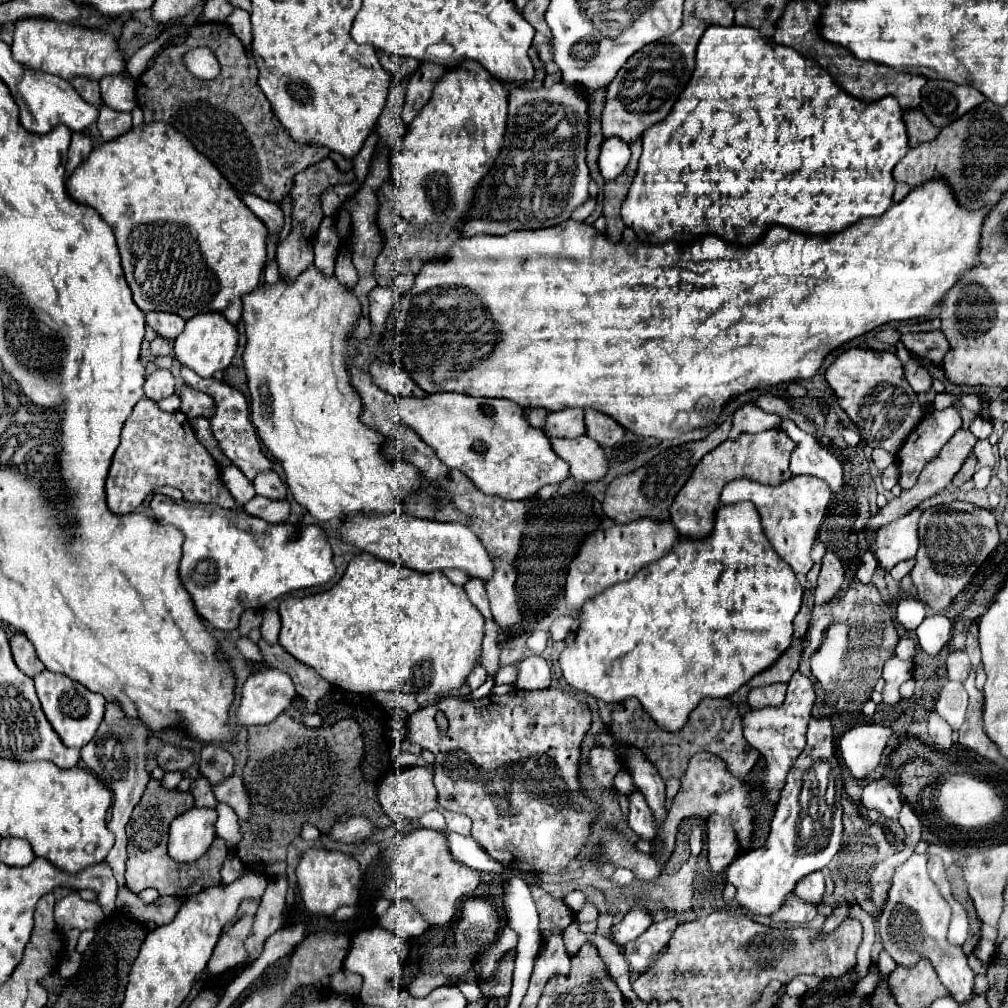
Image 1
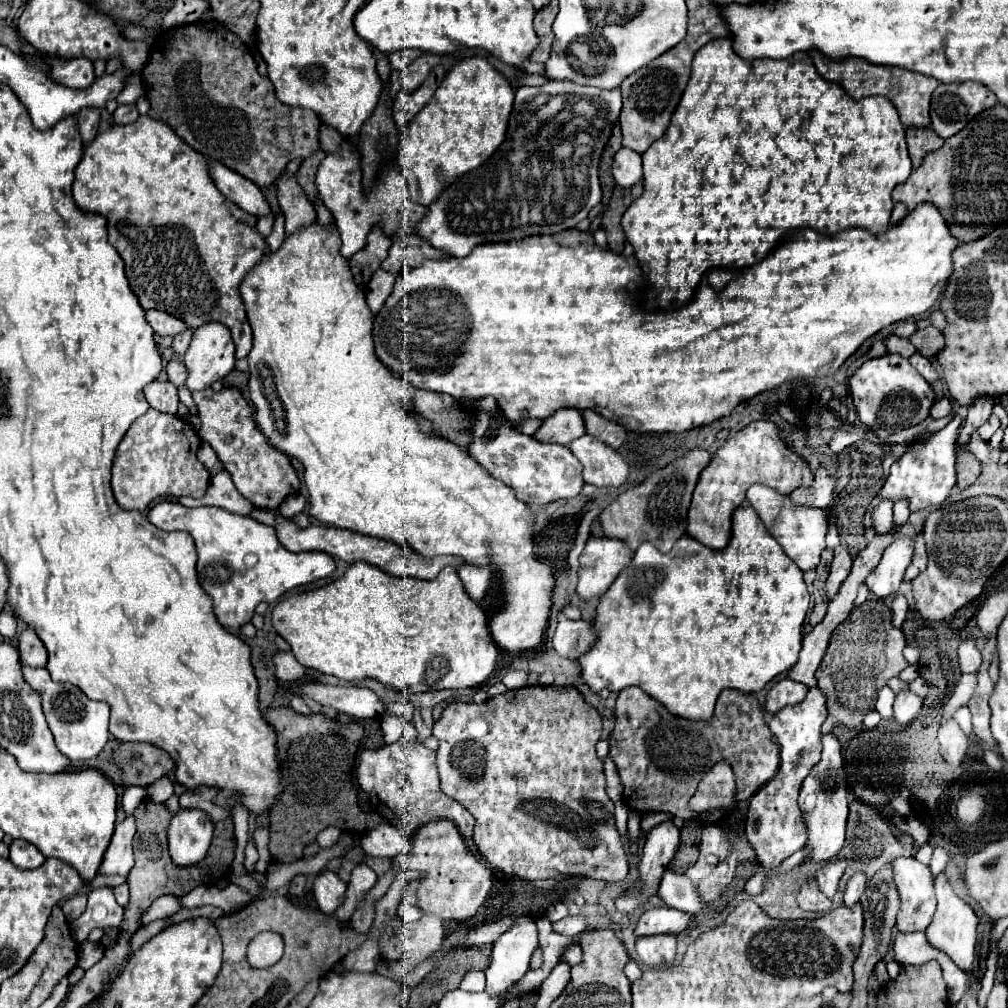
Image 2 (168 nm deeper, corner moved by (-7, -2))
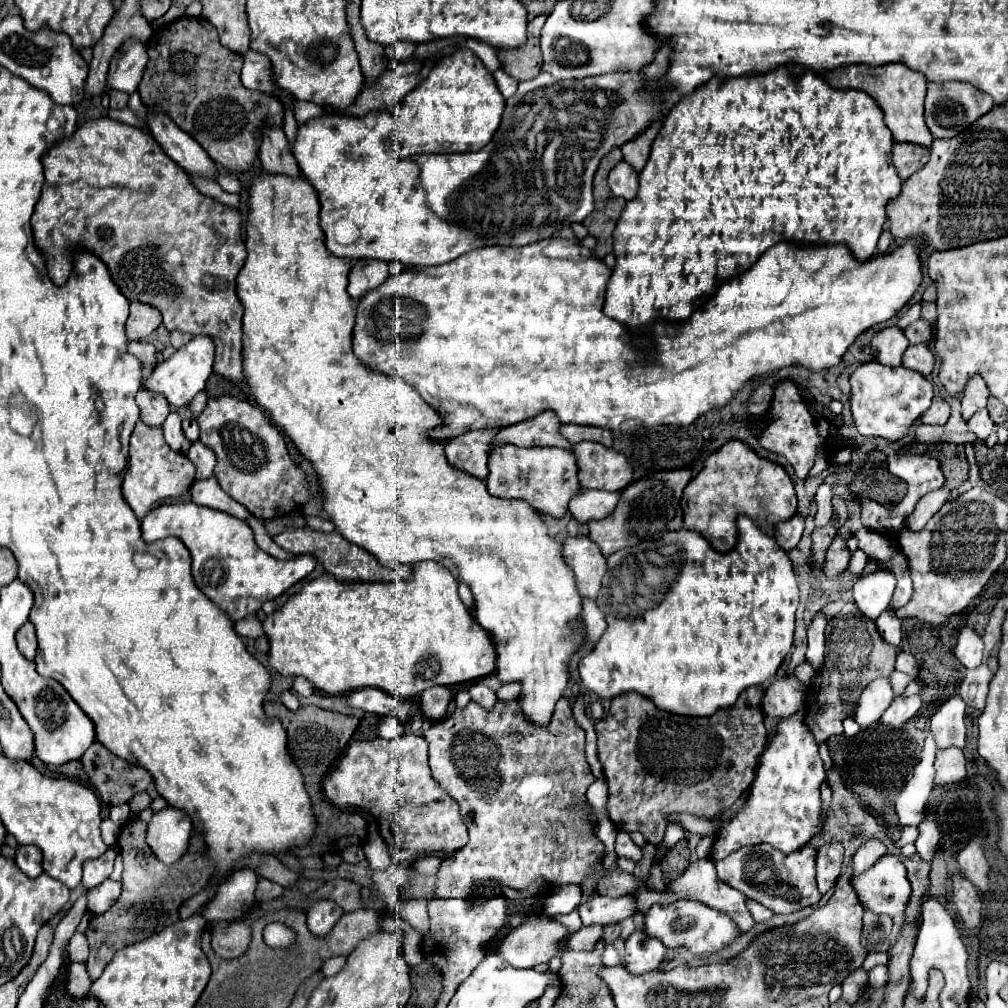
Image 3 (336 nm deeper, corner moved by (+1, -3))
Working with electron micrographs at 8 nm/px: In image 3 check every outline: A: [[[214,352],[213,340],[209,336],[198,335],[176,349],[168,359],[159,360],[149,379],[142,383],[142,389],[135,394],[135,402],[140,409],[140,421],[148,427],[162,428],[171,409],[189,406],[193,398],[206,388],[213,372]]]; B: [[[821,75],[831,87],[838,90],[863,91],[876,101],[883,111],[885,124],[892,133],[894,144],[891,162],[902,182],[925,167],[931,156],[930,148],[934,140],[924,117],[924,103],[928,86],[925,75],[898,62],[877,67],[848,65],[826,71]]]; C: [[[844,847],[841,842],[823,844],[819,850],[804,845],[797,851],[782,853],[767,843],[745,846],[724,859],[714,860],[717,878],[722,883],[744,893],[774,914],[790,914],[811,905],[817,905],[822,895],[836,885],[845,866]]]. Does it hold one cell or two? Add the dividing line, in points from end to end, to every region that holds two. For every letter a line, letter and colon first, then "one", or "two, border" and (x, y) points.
A: two, border (142, 389), (145, 388), (150, 392), (160, 394), (171, 408)
B: two, border (894, 142), (911, 142), (929, 148)
C: two, border (818, 850), (815, 855), (815, 882), (817, 889), (822, 894)

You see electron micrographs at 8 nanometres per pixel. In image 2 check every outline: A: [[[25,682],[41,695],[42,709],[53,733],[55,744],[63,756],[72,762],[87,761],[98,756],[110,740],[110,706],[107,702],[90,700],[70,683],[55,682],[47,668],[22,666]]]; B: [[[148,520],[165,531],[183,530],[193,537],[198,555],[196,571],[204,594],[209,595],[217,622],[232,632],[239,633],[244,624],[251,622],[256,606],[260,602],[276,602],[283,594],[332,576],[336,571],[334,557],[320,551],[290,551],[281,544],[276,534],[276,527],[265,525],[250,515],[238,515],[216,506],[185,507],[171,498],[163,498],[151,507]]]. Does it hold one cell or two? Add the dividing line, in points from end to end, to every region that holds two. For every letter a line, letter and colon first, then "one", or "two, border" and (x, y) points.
A: one
B: one

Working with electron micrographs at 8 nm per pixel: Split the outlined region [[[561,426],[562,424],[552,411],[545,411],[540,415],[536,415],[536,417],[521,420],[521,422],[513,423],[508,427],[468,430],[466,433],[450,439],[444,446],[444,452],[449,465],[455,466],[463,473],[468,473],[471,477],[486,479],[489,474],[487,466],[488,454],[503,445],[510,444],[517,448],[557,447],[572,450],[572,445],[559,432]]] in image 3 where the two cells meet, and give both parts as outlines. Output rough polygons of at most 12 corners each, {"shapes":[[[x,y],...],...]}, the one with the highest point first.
{"shapes":[[[552,411],[500,428],[488,454],[517,448],[572,450]],[[500,428],[468,430],[444,446],[449,465],[486,479],[488,447]]]}

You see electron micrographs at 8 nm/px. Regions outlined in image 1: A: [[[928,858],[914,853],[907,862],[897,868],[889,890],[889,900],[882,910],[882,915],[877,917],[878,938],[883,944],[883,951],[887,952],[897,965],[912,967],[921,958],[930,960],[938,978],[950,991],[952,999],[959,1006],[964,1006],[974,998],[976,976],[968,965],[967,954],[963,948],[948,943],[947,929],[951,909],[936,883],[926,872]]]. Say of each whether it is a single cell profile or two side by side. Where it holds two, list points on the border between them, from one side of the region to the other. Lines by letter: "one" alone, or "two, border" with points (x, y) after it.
A: one

